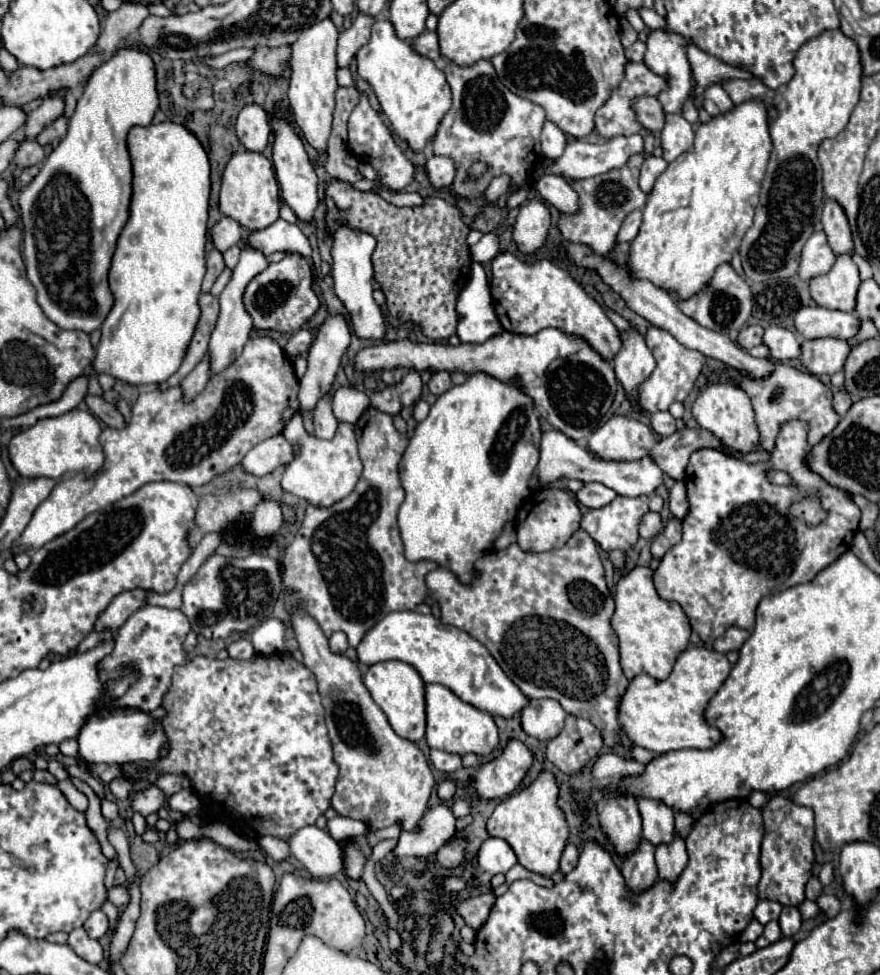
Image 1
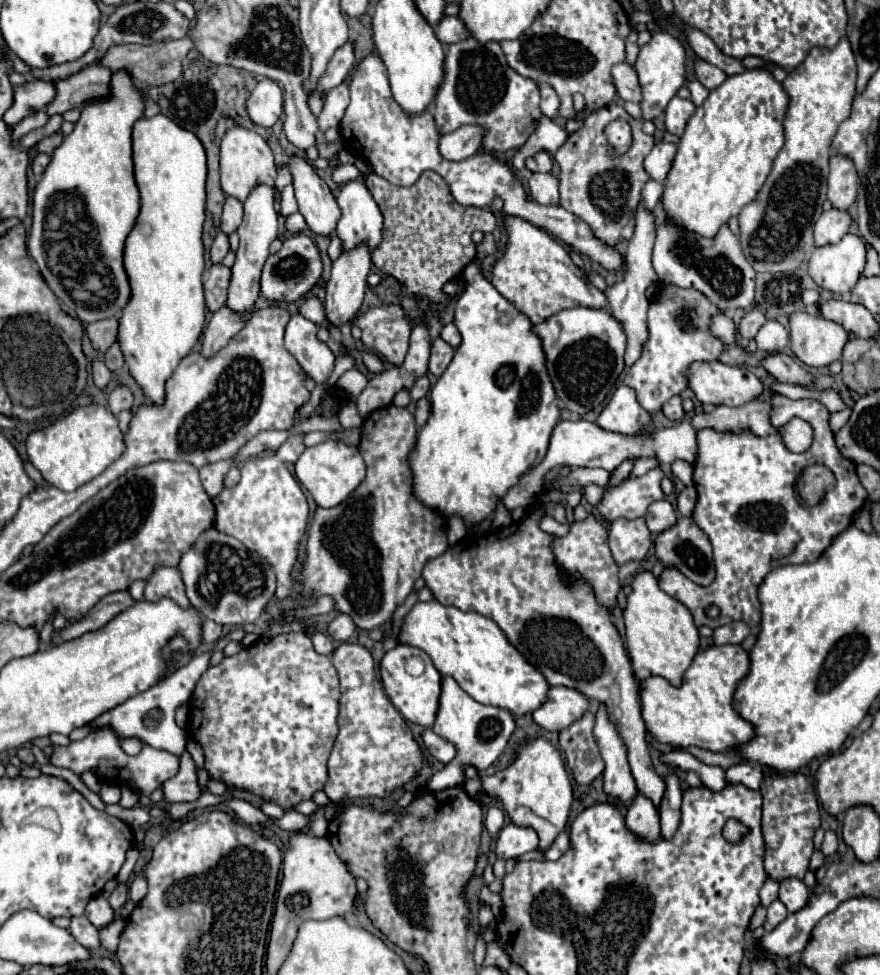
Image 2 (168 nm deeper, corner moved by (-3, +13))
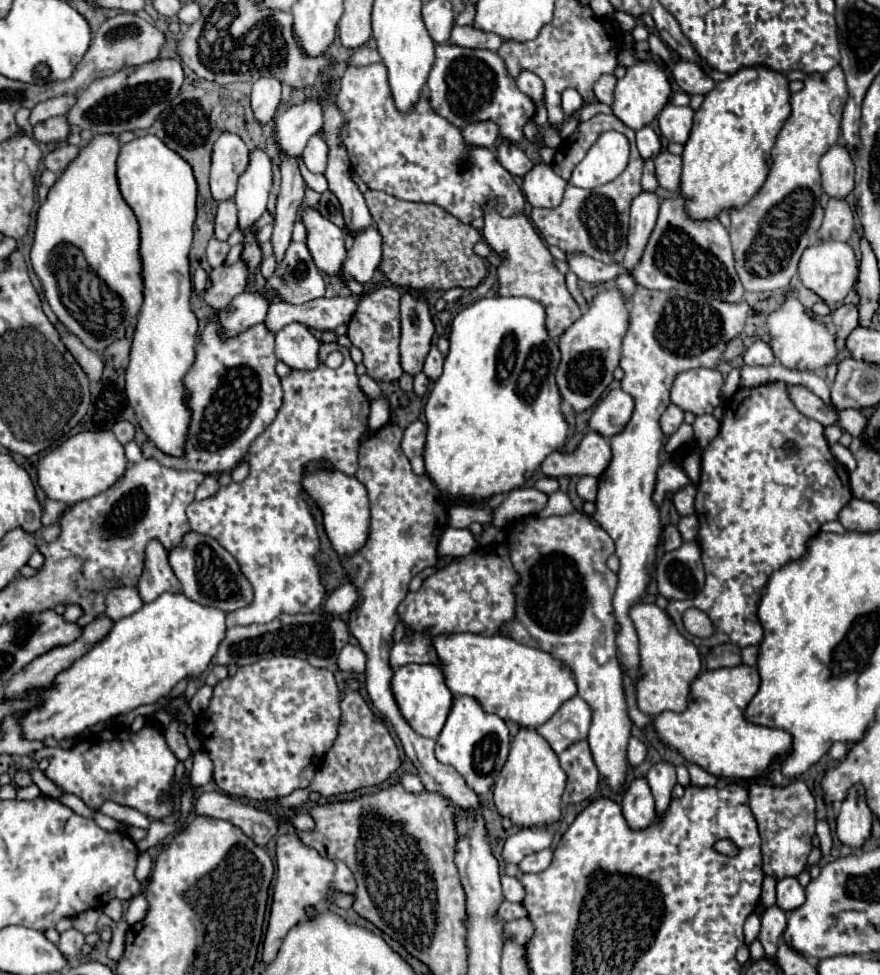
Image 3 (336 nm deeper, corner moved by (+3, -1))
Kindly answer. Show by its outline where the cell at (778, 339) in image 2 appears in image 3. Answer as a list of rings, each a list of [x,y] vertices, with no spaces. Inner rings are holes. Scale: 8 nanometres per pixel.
[[[757,340],[745,350],[743,360],[747,366],[769,366],[775,362],[775,354],[765,340]]]

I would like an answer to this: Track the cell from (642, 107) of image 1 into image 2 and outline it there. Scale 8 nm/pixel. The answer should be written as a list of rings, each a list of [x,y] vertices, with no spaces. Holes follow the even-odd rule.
[[[619,62],[611,68],[611,78],[613,78],[613,84],[617,88],[617,94],[621,100],[631,100],[631,102],[637,102],[641,100],[639,96],[639,80],[635,76],[635,70],[631,64],[627,62]]]

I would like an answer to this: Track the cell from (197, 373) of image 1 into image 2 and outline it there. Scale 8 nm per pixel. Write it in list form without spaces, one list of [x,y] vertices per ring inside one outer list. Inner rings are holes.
[[[221,306],[217,312],[213,312],[205,332],[203,332],[203,354],[211,356],[211,352],[219,352],[219,348],[223,348],[223,344],[227,344],[227,340],[231,340],[231,336],[235,336],[251,318],[251,312],[233,312],[229,306]]]

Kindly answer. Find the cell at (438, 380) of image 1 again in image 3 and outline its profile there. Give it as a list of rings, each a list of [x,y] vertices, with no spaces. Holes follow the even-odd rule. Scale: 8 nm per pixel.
[[[431,346],[429,354],[427,354],[427,360],[425,360],[425,366],[423,366],[425,376],[435,382],[435,380],[441,376],[441,372],[443,372],[443,362],[445,362],[445,358],[443,358],[443,354],[437,350],[437,346]]]

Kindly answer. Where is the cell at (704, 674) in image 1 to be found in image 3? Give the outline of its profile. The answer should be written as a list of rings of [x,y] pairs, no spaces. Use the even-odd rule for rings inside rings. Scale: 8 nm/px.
[[[733,666],[733,668],[721,668],[721,670],[707,670],[701,672],[693,682],[691,682],[691,706],[687,706],[685,712],[675,714],[675,712],[661,712],[659,716],[653,718],[653,728],[659,736],[659,740],[677,750],[687,762],[693,762],[707,770],[713,776],[721,778],[759,778],[767,768],[773,764],[775,756],[787,754],[791,748],[791,736],[783,730],[773,730],[765,726],[755,726],[749,724],[743,718],[743,710],[749,704],[749,700],[755,696],[759,688],[759,674],[757,668],[751,666]]]

